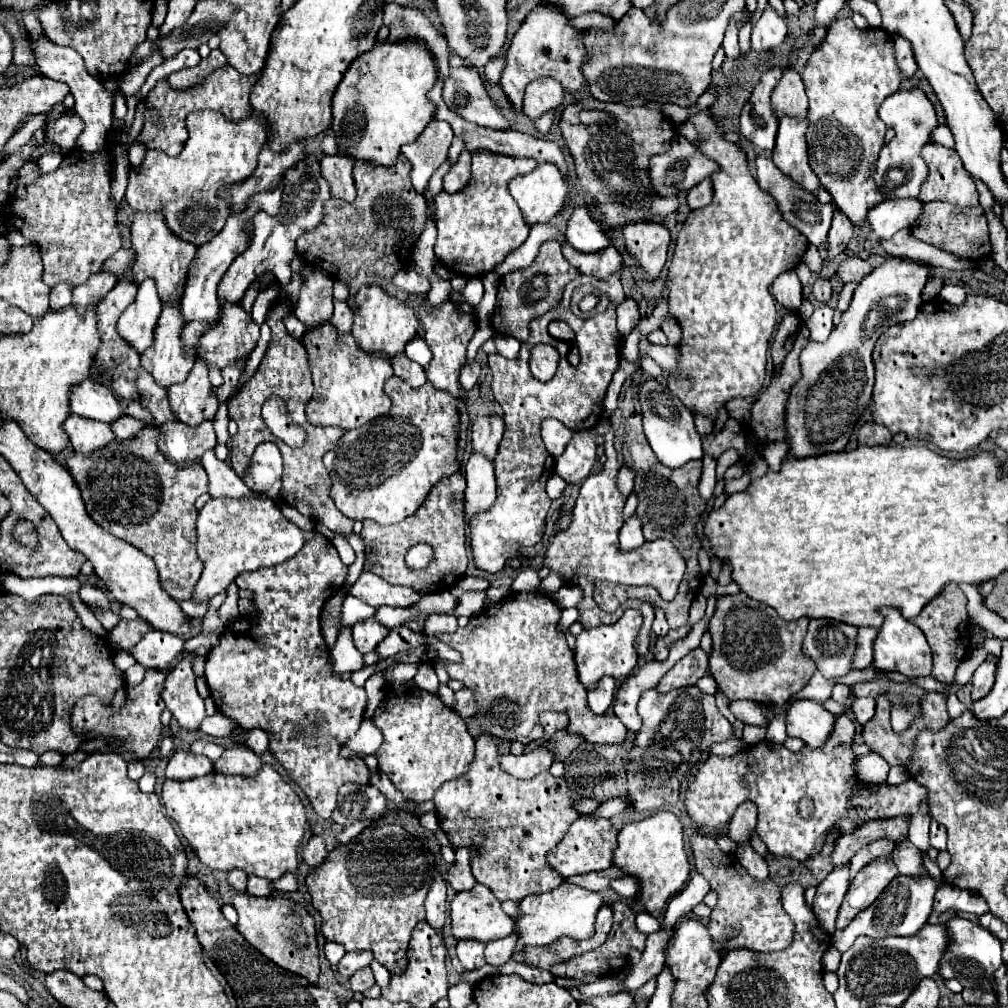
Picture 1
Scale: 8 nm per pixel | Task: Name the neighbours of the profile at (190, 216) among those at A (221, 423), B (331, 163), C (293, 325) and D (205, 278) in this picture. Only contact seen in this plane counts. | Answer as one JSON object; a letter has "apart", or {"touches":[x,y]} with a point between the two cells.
{"A":"apart","B":"apart","C":"apart","D":{"touches":[217,234]}}

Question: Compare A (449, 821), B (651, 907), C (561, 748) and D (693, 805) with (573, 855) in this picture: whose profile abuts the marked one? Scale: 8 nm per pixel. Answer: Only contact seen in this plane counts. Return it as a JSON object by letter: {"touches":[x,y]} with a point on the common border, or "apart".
{"A":{"touches":[553,848]},"B":{"touches":[615,848]},"C":"apart","D":"apart"}

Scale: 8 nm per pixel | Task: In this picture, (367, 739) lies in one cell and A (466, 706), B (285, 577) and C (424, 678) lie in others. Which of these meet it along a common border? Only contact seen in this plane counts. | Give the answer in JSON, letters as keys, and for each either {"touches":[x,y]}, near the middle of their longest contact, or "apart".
{"A":"apart","B":{"touches":[355,732]},"C":"apart"}

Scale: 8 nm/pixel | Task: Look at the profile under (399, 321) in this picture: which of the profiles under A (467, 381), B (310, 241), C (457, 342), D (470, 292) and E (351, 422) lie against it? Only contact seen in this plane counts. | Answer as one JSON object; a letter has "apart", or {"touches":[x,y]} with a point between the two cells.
{"A":"apart","B":{"touches":[382,288]},"C":{"touches":[418,320]},"D":"apart","E":{"touches":[368,351]}}

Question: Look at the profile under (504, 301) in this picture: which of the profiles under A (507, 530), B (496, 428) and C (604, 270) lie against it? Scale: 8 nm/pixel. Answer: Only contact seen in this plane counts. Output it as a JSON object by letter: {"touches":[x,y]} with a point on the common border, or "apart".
{"A":{"touches":[547,311]},"B":"apart","C":{"touches":[567,259]}}

